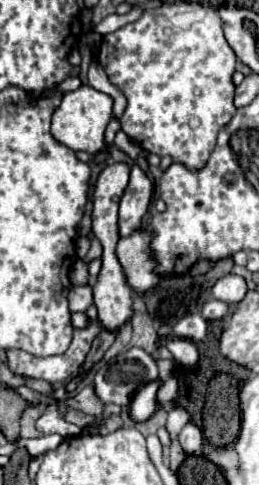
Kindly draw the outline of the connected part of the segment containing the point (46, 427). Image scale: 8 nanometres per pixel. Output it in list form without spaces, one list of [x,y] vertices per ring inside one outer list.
[[[49,402],[45,412],[41,414],[41,418],[37,420],[37,430],[41,434],[61,434],[63,438],[69,438],[69,436],[79,436],[81,434],[81,428],[67,422],[59,410],[59,406],[55,402]]]

